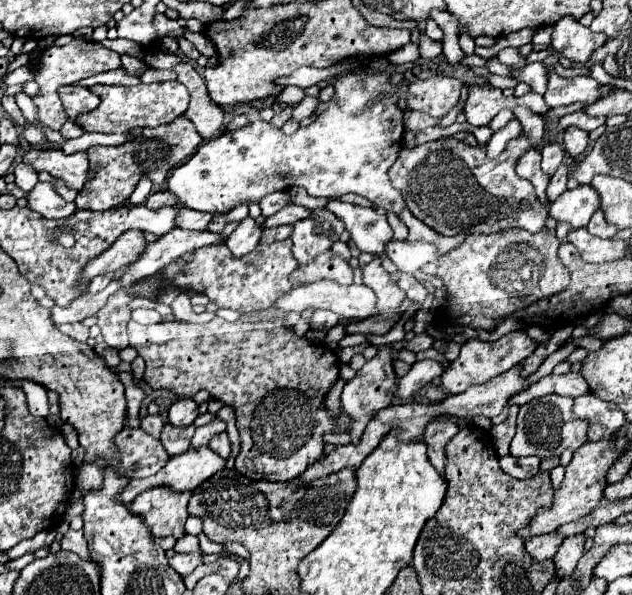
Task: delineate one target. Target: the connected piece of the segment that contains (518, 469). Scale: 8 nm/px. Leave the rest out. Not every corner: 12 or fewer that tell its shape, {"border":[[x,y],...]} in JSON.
{"border":[[505,456],[503,472],[513,478],[531,478],[539,470],[539,458]]}

